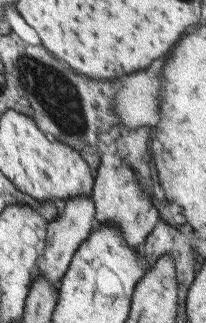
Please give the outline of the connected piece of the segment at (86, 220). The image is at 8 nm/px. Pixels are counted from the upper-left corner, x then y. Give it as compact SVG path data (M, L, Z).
M72 198L64 204L64 210L60 216L54 217L46 225L45 245L43 259L38 263L39 274L47 278L49 283L58 284L68 268L74 251L95 227L95 206L91 198Z

